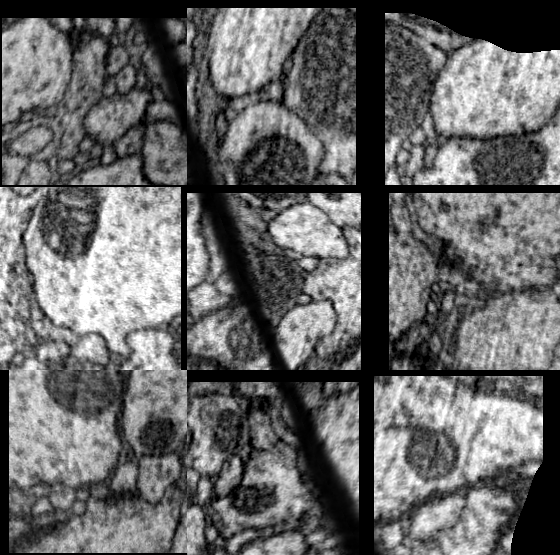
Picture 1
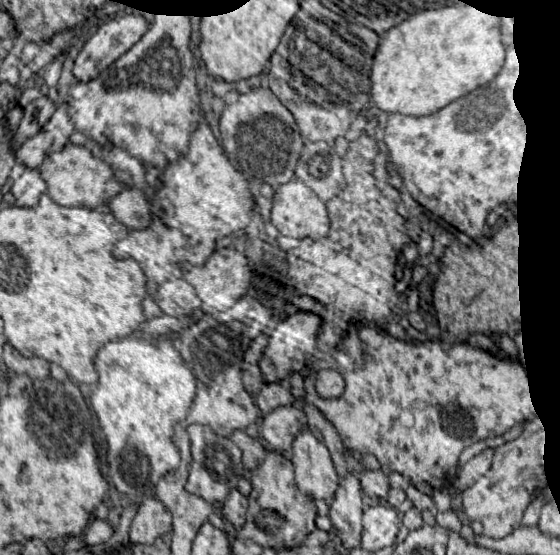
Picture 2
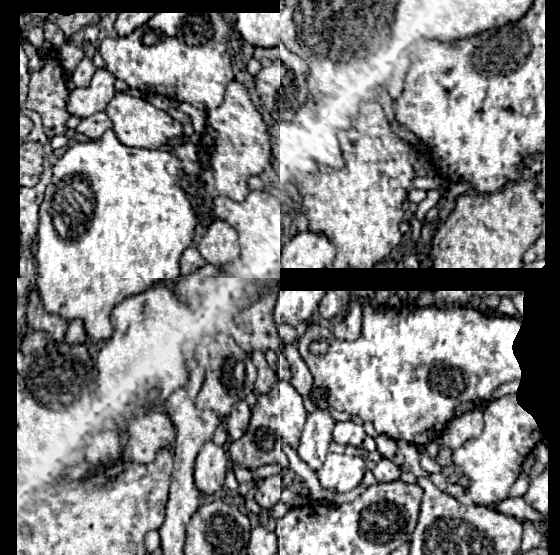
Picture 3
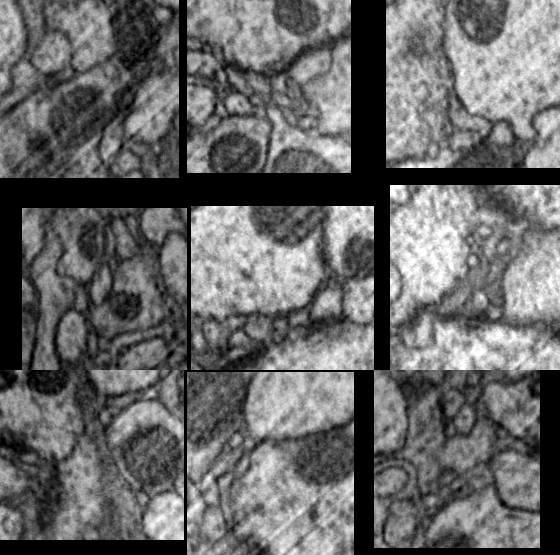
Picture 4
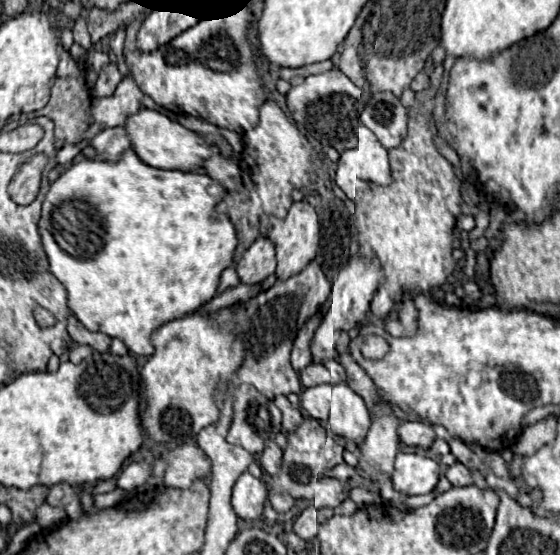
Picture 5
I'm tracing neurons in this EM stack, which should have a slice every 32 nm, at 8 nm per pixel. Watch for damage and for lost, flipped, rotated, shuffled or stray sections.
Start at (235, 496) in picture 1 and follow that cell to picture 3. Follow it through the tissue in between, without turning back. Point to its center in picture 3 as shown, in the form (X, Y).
(273, 437)

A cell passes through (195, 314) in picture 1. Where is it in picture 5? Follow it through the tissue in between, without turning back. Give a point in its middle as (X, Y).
(229, 280)

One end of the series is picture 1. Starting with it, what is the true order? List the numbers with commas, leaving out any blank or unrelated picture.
1, 4, 3, 5, 2

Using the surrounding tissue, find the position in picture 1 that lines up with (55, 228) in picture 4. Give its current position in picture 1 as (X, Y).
(190, 420)

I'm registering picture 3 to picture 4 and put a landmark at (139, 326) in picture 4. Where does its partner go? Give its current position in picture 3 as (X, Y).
(275, 459)

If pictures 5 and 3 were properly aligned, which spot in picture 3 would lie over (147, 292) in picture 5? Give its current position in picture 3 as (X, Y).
(116, 276)

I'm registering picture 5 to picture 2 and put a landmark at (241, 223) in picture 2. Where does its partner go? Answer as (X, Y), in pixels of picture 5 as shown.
(311, 179)

